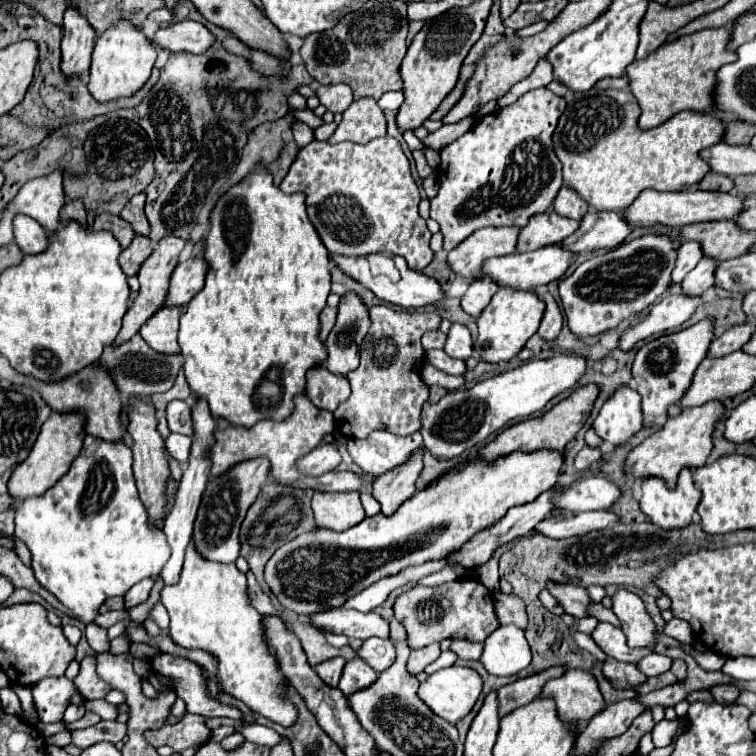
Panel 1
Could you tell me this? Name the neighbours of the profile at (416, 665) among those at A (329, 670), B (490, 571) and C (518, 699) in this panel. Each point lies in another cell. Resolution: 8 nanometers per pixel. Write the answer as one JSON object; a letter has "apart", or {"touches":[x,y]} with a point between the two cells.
{"A":"apart","B":"apart","C":"apart"}

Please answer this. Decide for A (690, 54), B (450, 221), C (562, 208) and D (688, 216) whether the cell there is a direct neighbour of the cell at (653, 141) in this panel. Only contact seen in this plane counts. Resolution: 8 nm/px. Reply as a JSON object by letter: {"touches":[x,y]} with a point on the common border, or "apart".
{"A":{"touches":[664,121]},"B":{"touches":[553,144]},"C":{"touches":[578,193]},"D":{"touches":[653,189]}}

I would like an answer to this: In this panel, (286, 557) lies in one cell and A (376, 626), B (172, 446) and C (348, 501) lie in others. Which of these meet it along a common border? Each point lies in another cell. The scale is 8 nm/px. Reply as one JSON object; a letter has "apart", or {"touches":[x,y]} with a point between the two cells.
{"A":{"touches":[325,610]},"B":"apart","C":{"touches":[344,529]}}

